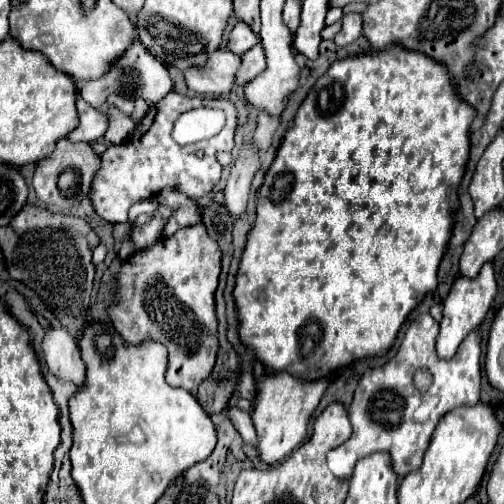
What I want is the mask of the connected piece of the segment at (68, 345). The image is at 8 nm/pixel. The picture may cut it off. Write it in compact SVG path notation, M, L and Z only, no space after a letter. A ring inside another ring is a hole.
M52 326L42 338L42 350L48 368L72 384L84 382L84 362L80 358L80 348L76 338L64 326Z

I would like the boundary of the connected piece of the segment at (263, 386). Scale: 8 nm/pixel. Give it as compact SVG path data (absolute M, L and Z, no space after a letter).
M288 372L280 374L268 374L262 382L256 386L256 400L254 400L254 410L252 410L252 422L256 428L256 444L254 448L258 450L258 458L264 464L276 464L282 458L286 458L306 436L308 432L308 420L318 406L324 390L328 388L328 380L320 378L314 382L304 382Z

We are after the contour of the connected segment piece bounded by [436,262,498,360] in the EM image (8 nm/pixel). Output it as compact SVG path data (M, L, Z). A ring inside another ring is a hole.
M490 262L484 264L480 274L476 278L472 278L472 280L456 278L456 282L452 284L452 288L450 288L450 292L448 292L448 296L444 300L444 318L440 322L440 334L438 334L438 340L436 340L436 350L438 350L440 358L450 360L456 354L462 340L482 324L486 312L490 310L490 306L492 306L492 302L496 298L496 290L498 290L498 286L496 286L494 268L492 268Z

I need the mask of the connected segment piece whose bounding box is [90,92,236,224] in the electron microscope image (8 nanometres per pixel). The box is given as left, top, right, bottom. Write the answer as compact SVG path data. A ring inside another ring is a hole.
M170 92L164 96L158 104L150 108L146 114L146 124L142 128L142 142L140 142L140 126L134 130L134 134L118 146L108 146L108 150L102 154L102 164L94 174L92 180L92 190L90 190L90 200L100 218L104 218L110 224L126 222L128 220L128 208L134 202L146 200L156 196L166 186L174 186L180 192L188 194L190 198L194 196L204 196L208 194L214 186L220 182L222 166L216 158L218 150L232 152L234 148L234 130L236 130L236 108L232 106L230 100L226 98L186 98L176 92ZM198 106L212 106L220 108L226 112L226 126L222 128L222 134L218 134L212 140L204 140L198 144L188 144L188 146L178 146L172 140L172 128L176 118L192 108ZM204 150L204 158L198 158L196 152Z

